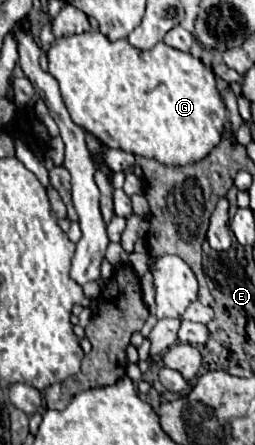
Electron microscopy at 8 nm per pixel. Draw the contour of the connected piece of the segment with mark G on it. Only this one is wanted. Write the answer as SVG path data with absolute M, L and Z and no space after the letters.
M88 31L56 39L48 51L48 63L48 71L60 85L72 121L112 149L150 157L164 165L198 163L220 143L224 127L228 125L228 111L218 93L212 69L190 53L168 47L164 41L148 51L140 51L126 39L110 43L100 31Z

